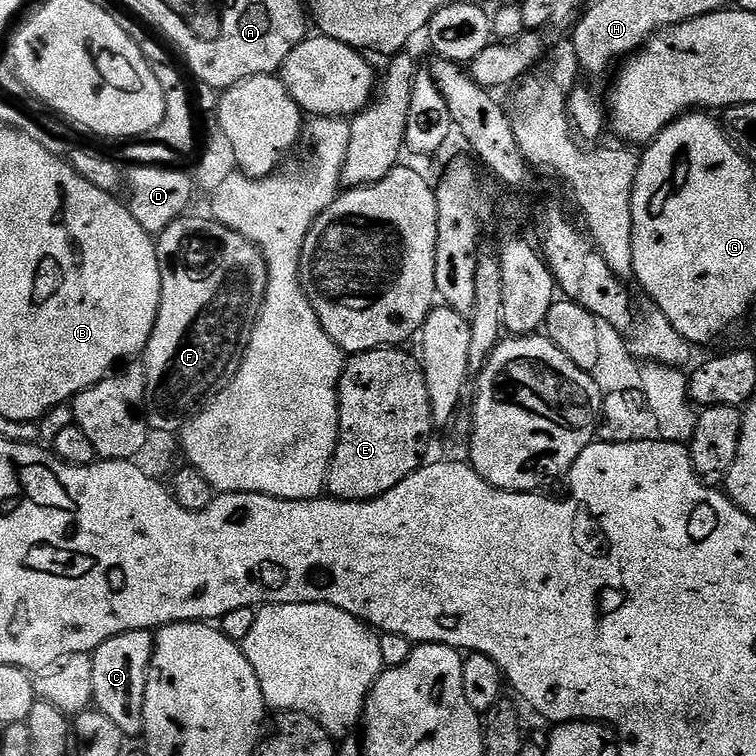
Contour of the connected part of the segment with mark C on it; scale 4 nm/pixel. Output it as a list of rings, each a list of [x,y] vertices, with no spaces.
[[[130,630],[126,634],[118,634],[114,638],[102,642],[102,646],[98,646],[95,652],[91,653],[94,662],[94,694],[92,695],[92,702],[95,711],[106,714],[106,718],[110,718],[110,722],[114,722],[114,726],[118,726],[118,730],[122,730],[125,737],[128,738],[132,738],[132,736],[139,737],[144,730],[146,678],[150,670],[155,645],[156,637],[151,631]]]

